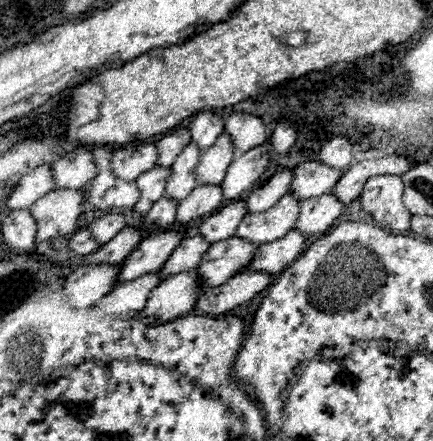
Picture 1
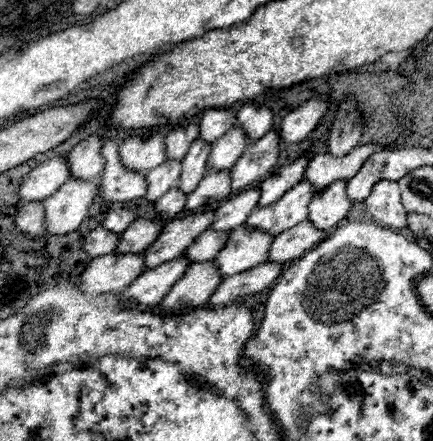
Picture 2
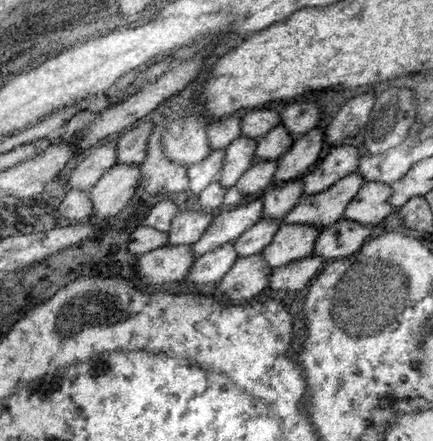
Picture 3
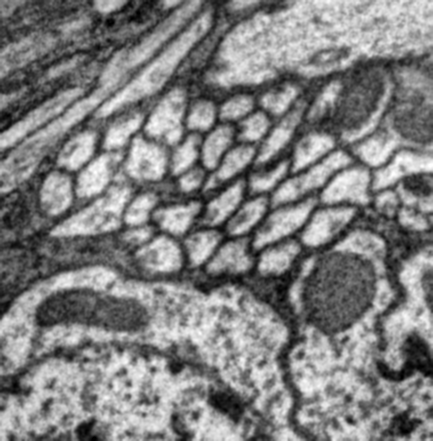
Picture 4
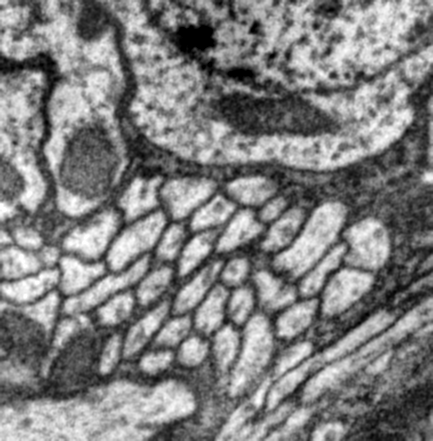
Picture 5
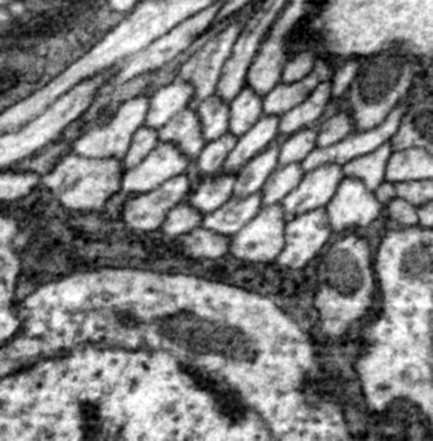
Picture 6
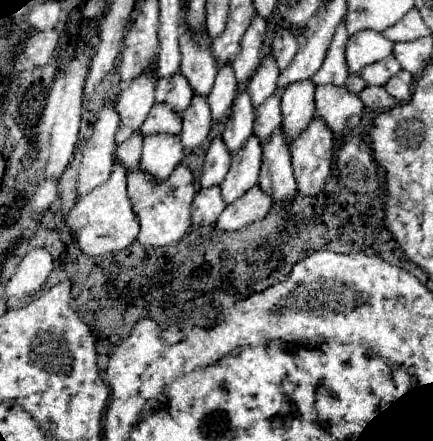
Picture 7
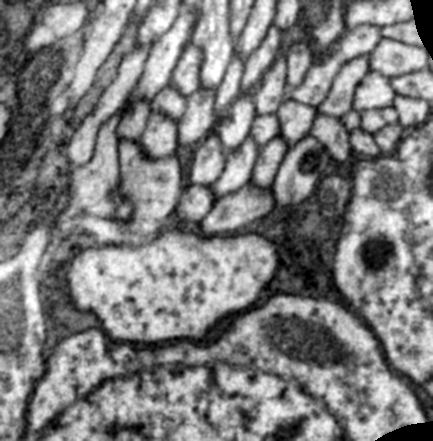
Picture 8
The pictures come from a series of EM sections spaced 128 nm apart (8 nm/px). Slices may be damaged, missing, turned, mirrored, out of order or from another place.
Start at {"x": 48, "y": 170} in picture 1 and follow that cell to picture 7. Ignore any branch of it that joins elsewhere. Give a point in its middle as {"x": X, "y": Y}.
{"x": 100, "y": 151}

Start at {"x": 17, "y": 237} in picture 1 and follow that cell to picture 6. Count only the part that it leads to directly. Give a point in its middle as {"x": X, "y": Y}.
{"x": 79, "y": 183}

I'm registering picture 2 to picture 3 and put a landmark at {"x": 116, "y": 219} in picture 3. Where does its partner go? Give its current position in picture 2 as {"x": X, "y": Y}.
{"x": 85, "y": 219}

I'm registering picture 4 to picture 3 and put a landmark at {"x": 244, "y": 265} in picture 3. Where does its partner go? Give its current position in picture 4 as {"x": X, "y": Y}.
{"x": 215, "y": 261}

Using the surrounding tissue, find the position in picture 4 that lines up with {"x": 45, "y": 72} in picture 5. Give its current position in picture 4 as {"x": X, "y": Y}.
{"x": 377, "y": 381}

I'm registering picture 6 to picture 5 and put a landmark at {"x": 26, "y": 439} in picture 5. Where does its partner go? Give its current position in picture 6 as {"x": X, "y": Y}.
{"x": 422, "y": 16}

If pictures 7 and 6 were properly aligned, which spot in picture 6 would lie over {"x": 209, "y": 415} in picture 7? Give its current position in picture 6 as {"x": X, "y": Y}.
{"x": 93, "y": 396}

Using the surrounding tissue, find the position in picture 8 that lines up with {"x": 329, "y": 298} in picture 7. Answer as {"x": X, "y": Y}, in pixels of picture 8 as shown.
{"x": 278, "y": 332}

